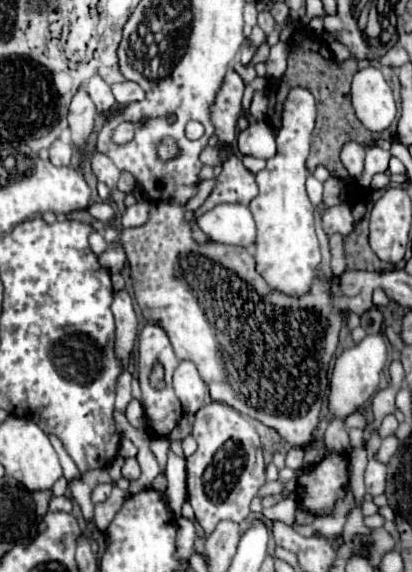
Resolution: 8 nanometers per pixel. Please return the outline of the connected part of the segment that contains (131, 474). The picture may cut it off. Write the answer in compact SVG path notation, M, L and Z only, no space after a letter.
M127 458L125 464L123 464L123 478L127 478L127 480L137 480L139 474L141 474L141 468L139 468L137 458Z

